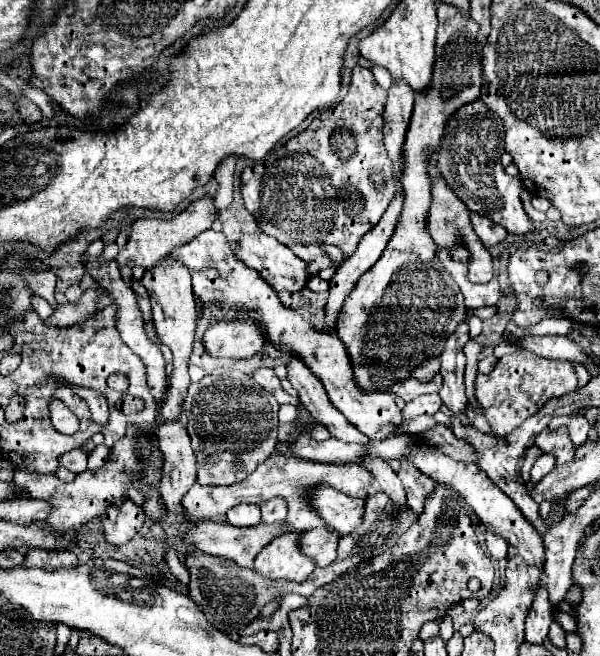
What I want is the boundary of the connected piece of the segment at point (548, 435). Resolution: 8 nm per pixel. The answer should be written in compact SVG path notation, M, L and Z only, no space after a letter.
M566 427L556 429L556 431L550 431L550 429L542 431L542 433L536 437L536 445L538 445L544 453L554 455L554 457L556 457L556 463L572 461L572 455L576 453L576 445L570 441Z

